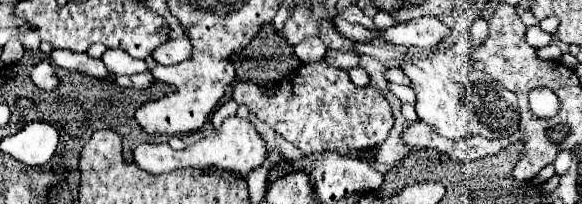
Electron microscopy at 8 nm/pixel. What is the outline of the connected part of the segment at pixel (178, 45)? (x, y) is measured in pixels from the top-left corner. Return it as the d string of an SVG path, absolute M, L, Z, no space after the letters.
M176 38L176 40L166 40L166 44L154 48L152 58L158 64L170 66L170 64L178 64L178 62L190 58L190 52L192 52L190 42L186 38Z

